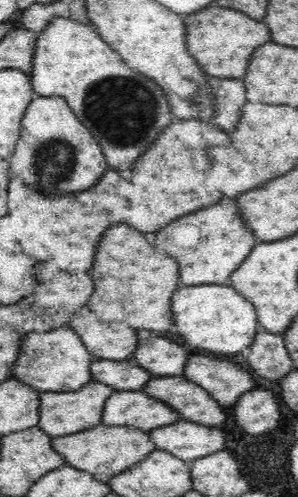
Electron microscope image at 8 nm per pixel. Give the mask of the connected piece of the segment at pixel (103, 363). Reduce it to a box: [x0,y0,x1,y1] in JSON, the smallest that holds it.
[89,359,153,392]

